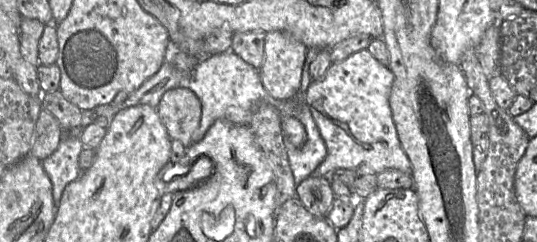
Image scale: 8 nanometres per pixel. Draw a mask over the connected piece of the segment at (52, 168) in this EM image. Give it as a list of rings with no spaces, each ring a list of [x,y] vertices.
[[[77,134],[63,135],[57,149],[41,161],[52,184],[53,202],[56,207],[60,204],[65,187],[82,173],[79,155],[83,149]]]

